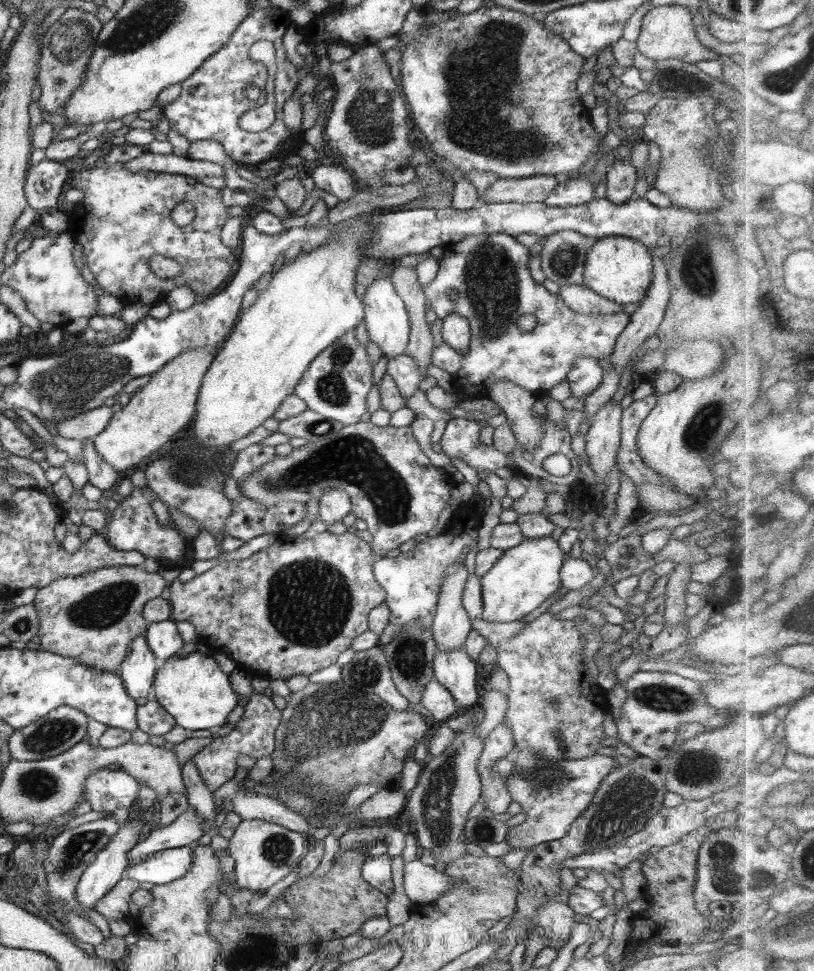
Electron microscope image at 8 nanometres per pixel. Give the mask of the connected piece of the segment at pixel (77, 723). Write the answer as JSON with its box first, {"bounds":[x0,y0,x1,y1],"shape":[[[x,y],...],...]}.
{"bounds":[7,705,88,761],"shape":[[[62,705],[36,720],[36,722],[24,728],[15,729],[13,734],[7,738],[10,758],[21,761],[44,760],[70,750],[72,746],[82,741],[84,735],[87,734],[88,717],[74,707]]]}

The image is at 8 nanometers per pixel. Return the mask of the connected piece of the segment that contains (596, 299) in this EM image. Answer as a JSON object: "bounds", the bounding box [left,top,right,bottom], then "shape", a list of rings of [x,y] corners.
{"bounds":[558,285,624,314],"shape":[[[564,285],[558,291],[562,301],[576,313],[580,314],[614,314],[624,311],[622,305],[599,296],[584,285]]]}

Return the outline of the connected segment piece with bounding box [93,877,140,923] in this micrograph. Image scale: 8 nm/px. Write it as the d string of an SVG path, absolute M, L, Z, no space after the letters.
M124 877L108 894L96 901L93 909L102 914L108 923L112 920L128 920L130 896L139 888L138 881Z

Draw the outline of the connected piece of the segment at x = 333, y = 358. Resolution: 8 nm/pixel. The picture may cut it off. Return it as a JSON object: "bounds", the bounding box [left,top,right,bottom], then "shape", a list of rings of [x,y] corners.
{"bounds":[294,330,373,426],"shape":[[[350,330],[310,362],[294,393],[306,403],[308,409],[328,420],[334,419],[346,426],[353,425],[368,412],[366,396],[373,386],[372,369],[366,346],[358,341],[355,330]]]}

